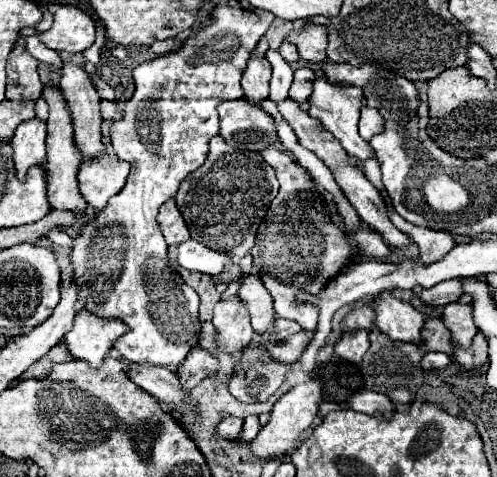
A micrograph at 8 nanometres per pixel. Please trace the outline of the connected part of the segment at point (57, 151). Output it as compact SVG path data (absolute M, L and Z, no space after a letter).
M49 83L43 87L41 95L47 105L49 105L49 119L47 119L47 163L45 169L49 171L49 203L53 209L67 209L67 211L85 211L87 203L81 199L81 191L77 185L77 165L81 163L81 155L77 153L73 145L73 125L71 125L71 115L67 111L65 99L59 91L57 85Z

